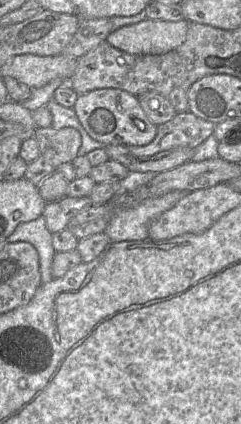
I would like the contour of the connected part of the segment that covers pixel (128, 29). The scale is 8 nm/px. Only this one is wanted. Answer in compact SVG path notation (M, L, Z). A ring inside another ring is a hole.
M144 19L111 32L106 41L129 54L161 55L180 46L186 39L189 22Z

